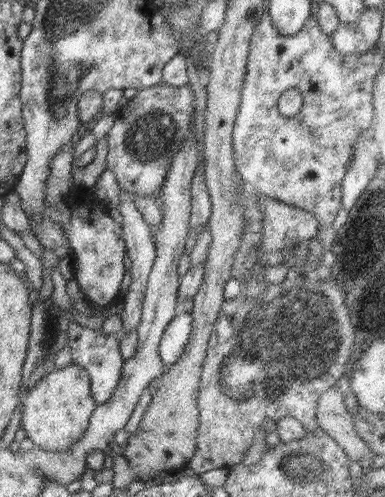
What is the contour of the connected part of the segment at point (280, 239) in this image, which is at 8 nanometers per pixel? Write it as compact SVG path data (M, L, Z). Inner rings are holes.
M256 194L256 198L263 212L262 254L282 251L287 246L306 243L311 237L319 236L319 224L312 213L264 195Z

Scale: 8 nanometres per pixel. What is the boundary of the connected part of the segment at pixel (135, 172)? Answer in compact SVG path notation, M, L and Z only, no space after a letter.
M163 82L138 89L138 94L126 106L120 107L118 118L106 138L106 166L115 174L124 194L152 197L158 202L158 193L170 170L172 157L183 148L192 129L194 103L194 92L189 85L174 87Z

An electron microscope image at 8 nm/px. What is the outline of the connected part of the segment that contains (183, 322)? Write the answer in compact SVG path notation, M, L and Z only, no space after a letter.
M180 310L166 327L159 343L159 355L164 365L174 364L184 352L190 340L192 321L190 313Z

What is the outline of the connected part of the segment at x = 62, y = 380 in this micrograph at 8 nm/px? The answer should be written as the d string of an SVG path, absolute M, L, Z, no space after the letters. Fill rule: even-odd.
M72 362L67 367L45 374L25 394L21 424L35 446L47 451L65 451L86 432L96 407L87 370Z

